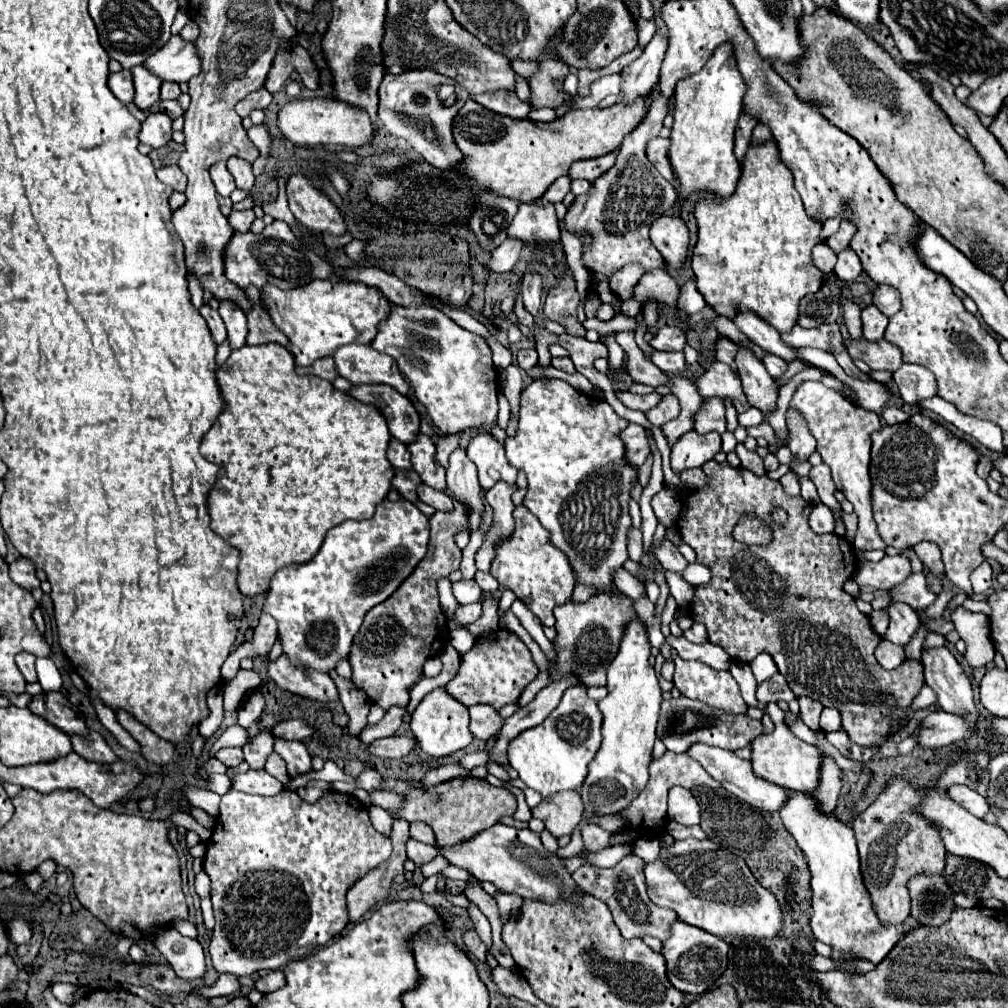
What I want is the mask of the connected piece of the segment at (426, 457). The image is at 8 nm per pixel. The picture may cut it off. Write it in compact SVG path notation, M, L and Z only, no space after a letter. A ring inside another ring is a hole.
M419 434L417 440L413 444L409 444L407 448L411 452L413 468L421 476L421 480L435 490L445 490L447 488L445 468L441 464L437 464L437 460L435 460L437 448L435 448L433 440L425 434Z

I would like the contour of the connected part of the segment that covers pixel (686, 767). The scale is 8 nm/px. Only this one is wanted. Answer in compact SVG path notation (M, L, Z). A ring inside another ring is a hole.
M665 752L661 758L653 758L651 762L651 778L649 784L645 786L645 790L629 804L629 808L625 808L619 816L625 822L625 828L629 838L635 840L639 834L643 834L639 830L639 822L645 822L645 828L661 828L667 822L667 794L673 786L683 786L683 788L693 788L693 786L703 785L710 792L716 792L721 786L719 782L714 780L705 770L703 766L699 766L695 760L691 760L687 754L673 754L673 752ZM645 808L647 808L647 816L645 816Z

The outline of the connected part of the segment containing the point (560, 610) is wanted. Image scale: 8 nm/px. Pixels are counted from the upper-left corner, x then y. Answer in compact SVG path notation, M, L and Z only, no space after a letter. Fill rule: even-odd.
M609 594L591 596L583 604L565 602L555 608L557 614L557 638L553 640L553 648L557 654L557 662L547 660L549 678L561 680L563 676L575 676L583 688L605 686L607 684L607 668L619 650L619 640L623 636L623 628L633 620L635 610L631 598L625 594L611 598Z

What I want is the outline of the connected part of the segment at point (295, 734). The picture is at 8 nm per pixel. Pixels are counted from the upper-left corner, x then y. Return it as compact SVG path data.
M287 720L287 722L277 724L271 732L273 732L273 736L281 736L287 740L305 740L305 738L313 736L317 730L315 730L315 726L307 724L305 720Z

